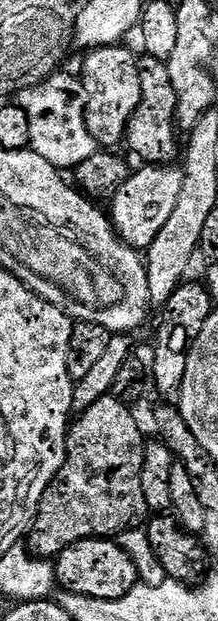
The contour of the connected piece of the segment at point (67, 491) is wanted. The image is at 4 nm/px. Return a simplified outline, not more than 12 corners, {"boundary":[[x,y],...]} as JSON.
{"boundary":[[107,396],[73,419],[28,546],[53,559],[151,513],[147,439]]}

